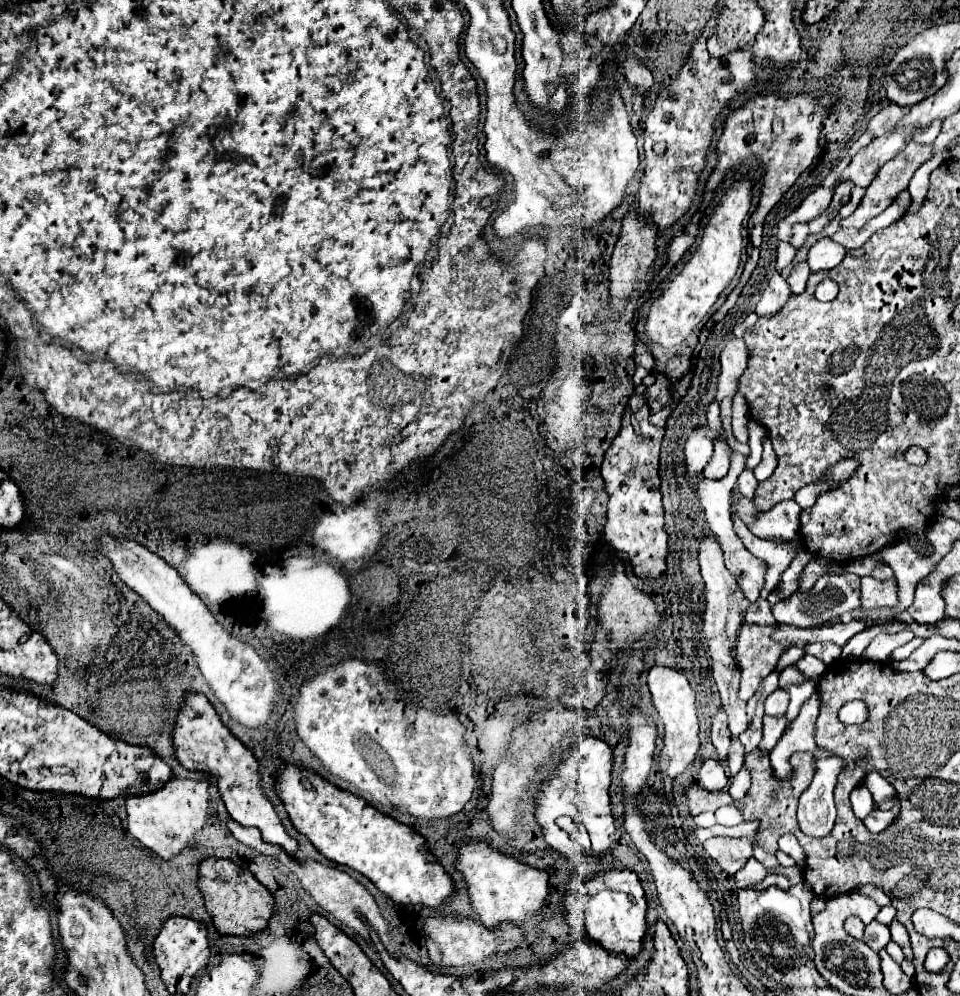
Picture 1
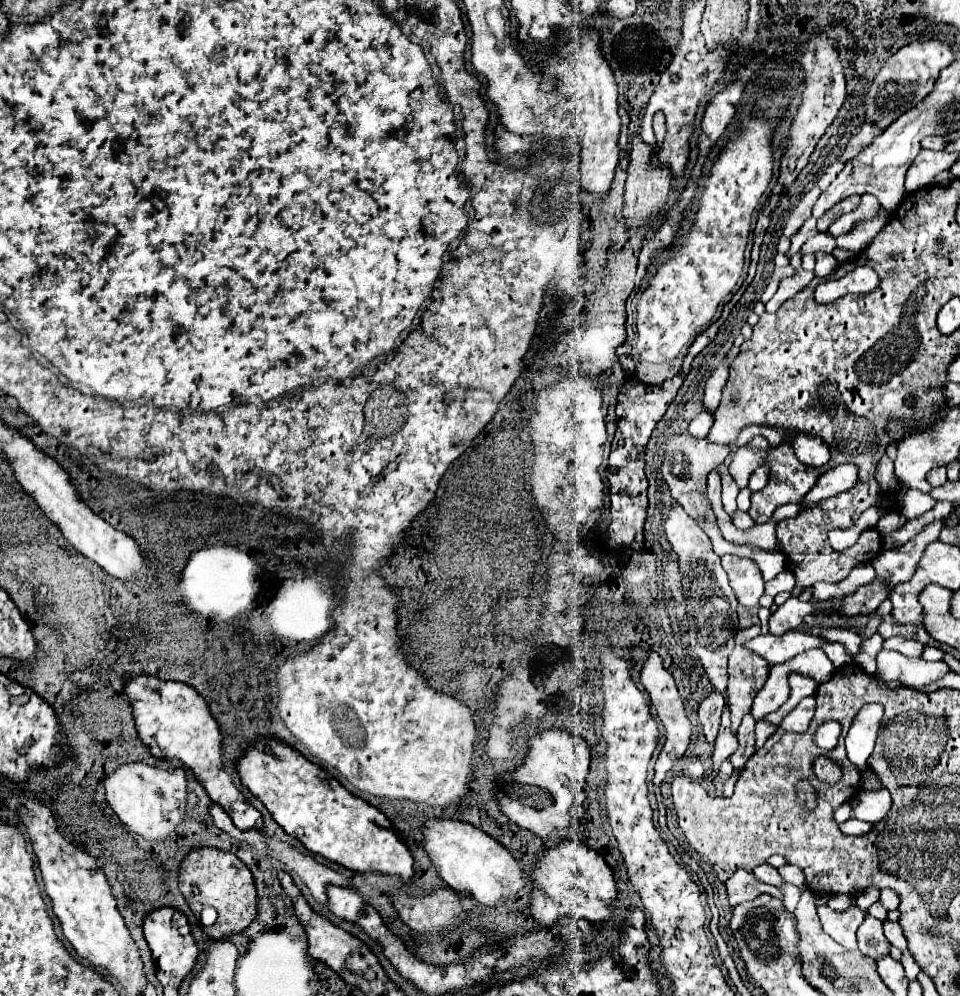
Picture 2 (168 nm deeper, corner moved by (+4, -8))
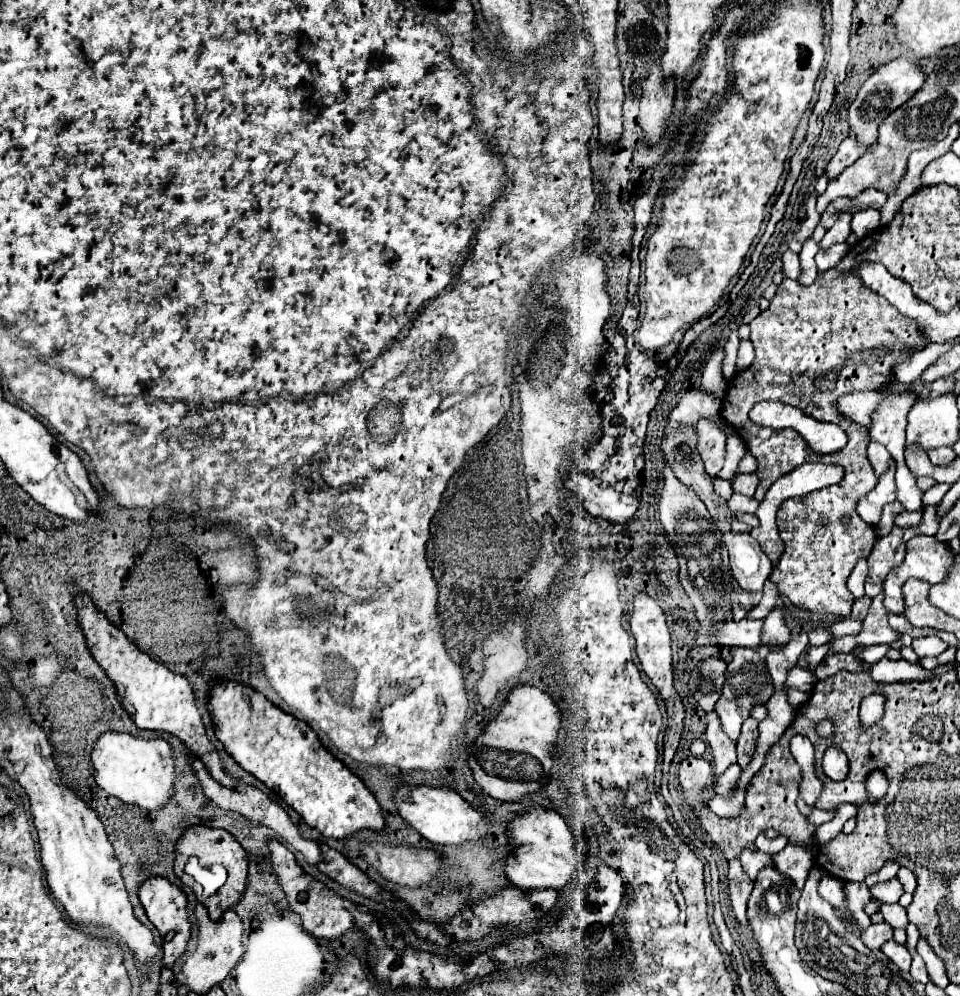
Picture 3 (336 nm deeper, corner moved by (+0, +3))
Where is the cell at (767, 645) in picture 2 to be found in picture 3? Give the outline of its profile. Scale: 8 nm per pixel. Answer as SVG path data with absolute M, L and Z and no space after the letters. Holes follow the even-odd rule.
M741 619L739 623L727 621L719 625L717 631L717 641L721 645L731 645L731 647L761 649L765 647L761 637L763 637L763 621L753 621L753 619Z

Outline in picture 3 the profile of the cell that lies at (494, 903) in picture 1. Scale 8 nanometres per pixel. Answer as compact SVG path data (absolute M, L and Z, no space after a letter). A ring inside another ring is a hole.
M399 787L395 793L395 803L399 809L399 815L415 829L419 831L427 841L433 845L449 845L459 847L467 843L481 843L489 835L489 827L481 813L477 813L459 793L445 789L445 787Z

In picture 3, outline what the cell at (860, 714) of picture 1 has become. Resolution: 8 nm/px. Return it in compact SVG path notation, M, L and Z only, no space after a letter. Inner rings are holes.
M821 719L821 721L817 723L815 731L817 731L817 735L819 735L821 739L831 739L831 737L835 735L835 723L833 723L831 719Z

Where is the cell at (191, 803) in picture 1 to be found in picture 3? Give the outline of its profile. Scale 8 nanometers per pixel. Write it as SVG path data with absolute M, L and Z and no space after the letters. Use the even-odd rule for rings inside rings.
M109 731L93 747L95 781L109 795L145 811L155 811L169 803L175 783L175 759L171 745L163 739L139 739L129 733Z

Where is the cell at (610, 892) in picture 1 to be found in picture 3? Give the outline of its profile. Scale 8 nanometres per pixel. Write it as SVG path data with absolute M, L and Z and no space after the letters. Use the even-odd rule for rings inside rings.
M535 807L527 815L513 821L509 827L513 827L513 829L509 829L509 835L515 837L519 847L507 859L505 873L517 889L539 891L539 889L549 887L549 889L559 891L559 889L563 889L565 885L571 883L571 879L575 877L577 867L581 863L585 863L587 857L589 857L589 845L579 841L573 835L571 827L565 823L565 819L555 811ZM519 827L521 827L521 835L517 835Z

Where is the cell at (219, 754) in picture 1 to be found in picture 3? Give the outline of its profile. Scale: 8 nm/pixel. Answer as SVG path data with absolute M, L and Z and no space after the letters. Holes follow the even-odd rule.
M89 597L77 599L77 609L79 609L79 625L87 637L87 645L93 657L109 675L109 679L115 683L117 697L125 707L125 711L135 721L135 725L139 729L165 731L175 735L187 745L187 749L197 759L203 761L203 765L213 775L213 779L217 779L225 787L235 787L233 777L229 777L229 773L225 771L219 753L215 751L213 743L207 737L205 725L201 721L201 713L195 703L193 685L183 675L169 671L163 663L157 663L149 655L139 651L117 627L109 625L109 621L103 619L103 615L93 609L93 601L89 601Z

